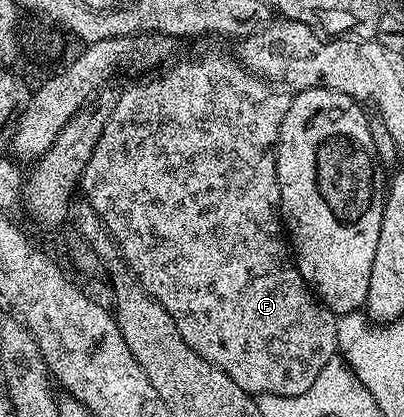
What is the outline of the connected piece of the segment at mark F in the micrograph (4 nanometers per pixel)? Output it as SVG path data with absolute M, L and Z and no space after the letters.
M207 51L200 59L183 59L164 75L159 75L148 83L139 83L136 87L129 88L119 100L114 100L112 115L93 149L92 157L85 165L81 182L81 191L87 194L84 195L86 202L91 204L107 226L108 233L115 238L123 262L130 267L140 285L167 310L169 317L173 317L175 327L184 341L201 357L205 357L205 361L229 373L229 377L233 377L233 381L237 381L241 389L256 397L297 397L297 393L305 393L305 389L309 389L309 385L317 381L317 373L325 369L329 360L336 358L339 346L338 318L328 307L316 300L311 288L301 277L285 238L285 224L281 218L275 146L281 133L281 121L285 121L285 113L291 100L292 96L286 90L252 75L234 54L222 55L219 51Z

